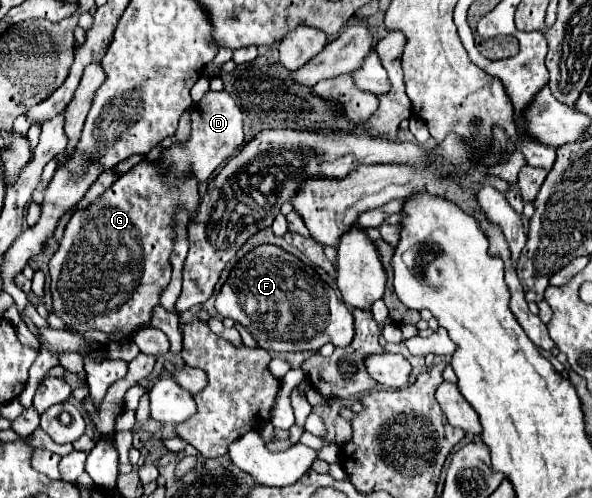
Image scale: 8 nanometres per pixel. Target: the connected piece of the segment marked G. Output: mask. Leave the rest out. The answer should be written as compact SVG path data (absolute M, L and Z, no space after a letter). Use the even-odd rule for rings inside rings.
M141 161L133 165L103 195L99 195L93 205L71 215L65 235L59 241L59 249L49 261L53 313L63 319L69 331L85 333L97 329L107 335L121 335L123 339L147 325L153 317L153 309L159 305L159 295L171 279L169 257L177 241L177 209L189 213L191 225L199 213L199 201L195 183L183 187L183 191L167 191L161 187L159 175L155 175L155 163Z

